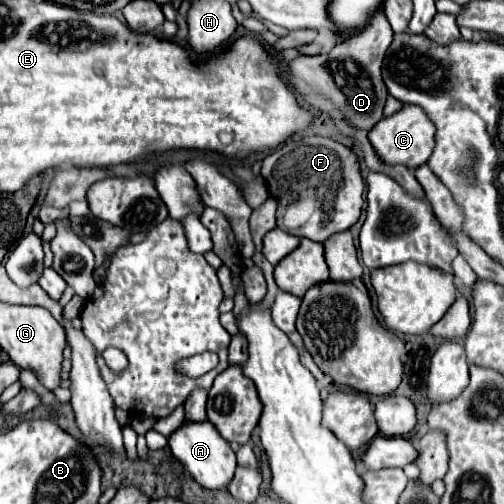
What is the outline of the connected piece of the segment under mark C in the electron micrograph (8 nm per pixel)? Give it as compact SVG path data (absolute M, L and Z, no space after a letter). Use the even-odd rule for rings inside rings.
M404 106L400 112L392 114L388 118L382 118L376 124L376 128L370 130L368 138L382 162L386 162L390 166L402 164L408 170L416 170L418 166L426 164L428 158L432 156L434 146L436 146L434 134L436 134L436 128L432 126L430 118L424 114L424 110L420 110L418 106Z

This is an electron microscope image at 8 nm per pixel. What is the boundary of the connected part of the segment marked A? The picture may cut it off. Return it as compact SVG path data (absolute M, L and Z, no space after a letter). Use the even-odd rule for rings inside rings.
M188 418L182 420L182 424L170 434L168 448L172 456L194 476L196 482L200 482L208 490L222 490L228 488L228 482L232 480L232 474L238 466L236 454L230 448L230 444L218 434L218 430L208 422L188 422Z

